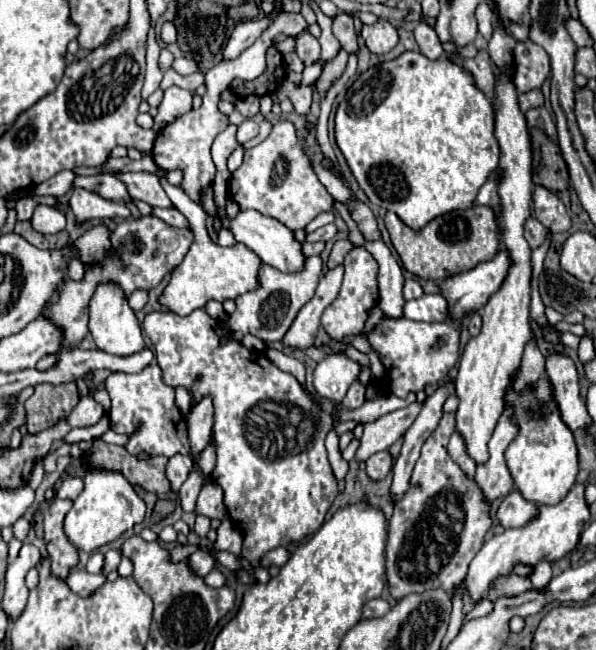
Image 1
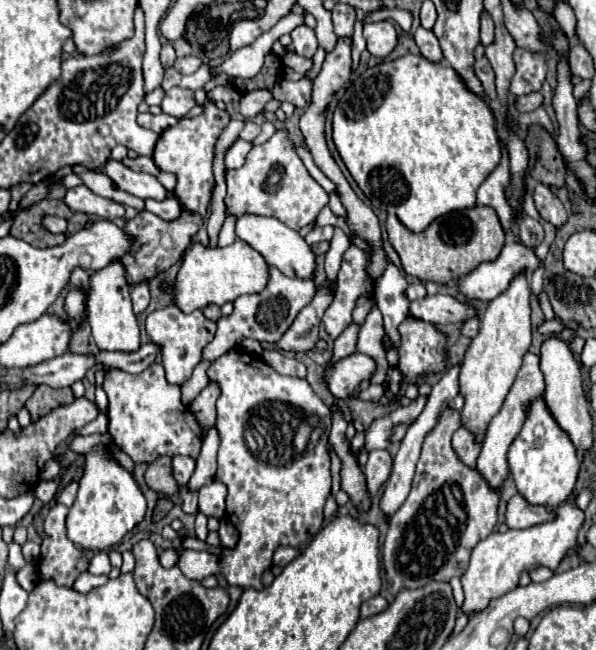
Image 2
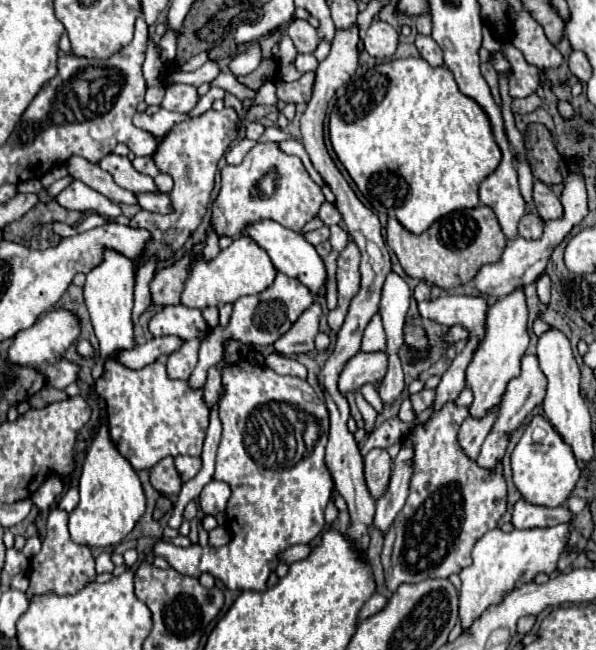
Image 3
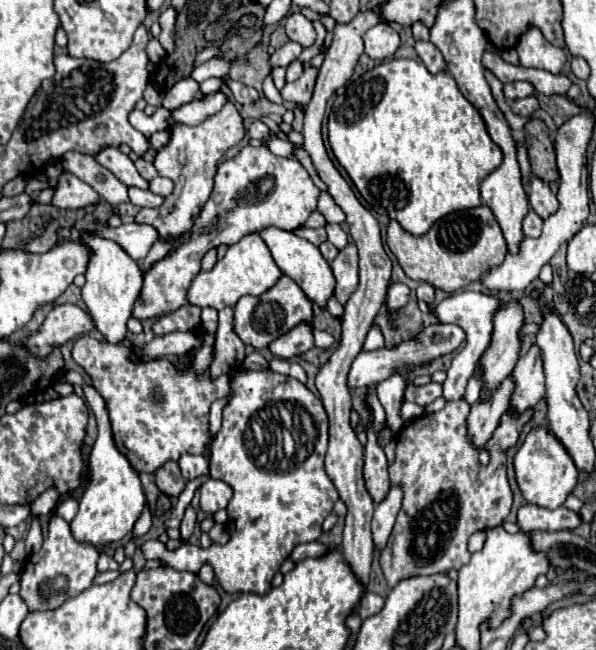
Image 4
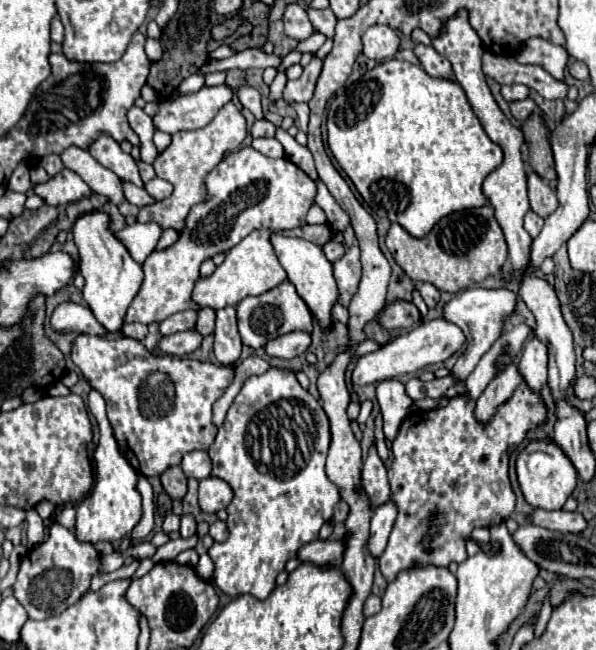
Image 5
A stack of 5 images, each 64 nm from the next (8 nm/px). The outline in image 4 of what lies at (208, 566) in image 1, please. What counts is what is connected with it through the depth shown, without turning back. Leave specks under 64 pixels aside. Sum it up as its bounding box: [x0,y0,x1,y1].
[142,370,338,594]

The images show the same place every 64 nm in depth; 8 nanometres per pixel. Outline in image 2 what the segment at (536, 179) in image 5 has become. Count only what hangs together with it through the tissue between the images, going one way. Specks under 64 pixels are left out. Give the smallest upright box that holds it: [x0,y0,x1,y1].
[532,184,568,228]

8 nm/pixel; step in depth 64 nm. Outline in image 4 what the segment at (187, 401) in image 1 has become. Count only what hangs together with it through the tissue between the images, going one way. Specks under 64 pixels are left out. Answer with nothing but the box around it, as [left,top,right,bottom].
[194,276,312,376]

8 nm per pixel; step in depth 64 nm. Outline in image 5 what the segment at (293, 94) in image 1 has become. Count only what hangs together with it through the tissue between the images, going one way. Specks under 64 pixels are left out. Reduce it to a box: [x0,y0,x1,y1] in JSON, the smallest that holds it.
[284,58,322,102]

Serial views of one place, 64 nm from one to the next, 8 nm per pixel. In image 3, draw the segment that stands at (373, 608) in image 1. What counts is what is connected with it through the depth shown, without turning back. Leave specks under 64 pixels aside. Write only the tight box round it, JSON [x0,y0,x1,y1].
[360,594,386,620]

